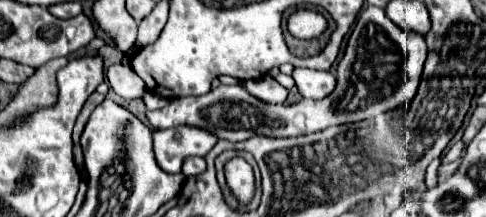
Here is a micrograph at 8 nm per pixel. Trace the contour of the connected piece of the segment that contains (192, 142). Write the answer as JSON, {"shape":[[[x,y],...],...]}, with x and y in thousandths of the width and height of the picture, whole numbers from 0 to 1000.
{"shape":[[[403,581],[317,608],[317,719],[342,802],[366,802],[383,719],[424,719],[449,636]]]}

